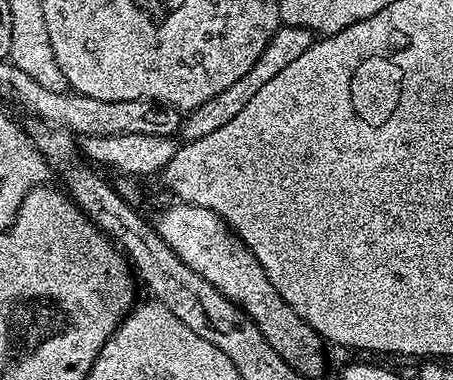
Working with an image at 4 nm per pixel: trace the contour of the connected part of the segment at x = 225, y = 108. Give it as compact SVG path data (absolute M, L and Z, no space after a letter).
M292 24L279 26L272 34L268 44L264 46L264 52L260 54L260 58L256 58L252 70L248 70L248 74L244 74L244 78L240 78L240 82L232 82L232 86L228 86L228 90L220 90L220 94L216 94L216 98L208 98L208 102L189 109L189 112L183 115L180 129L181 139L188 141L204 138L204 134L212 134L212 130L220 130L220 126L225 126L231 118L236 118L236 114L240 114L240 109L252 99L252 94L256 94L256 90L260 90L260 86L264 86L264 82L276 78L276 74L280 74L280 70L284 70L284 66L288 66L294 59L300 58L300 54L304 54L304 50L308 50L314 45L315 39L315 33L309 32L307 28Z

